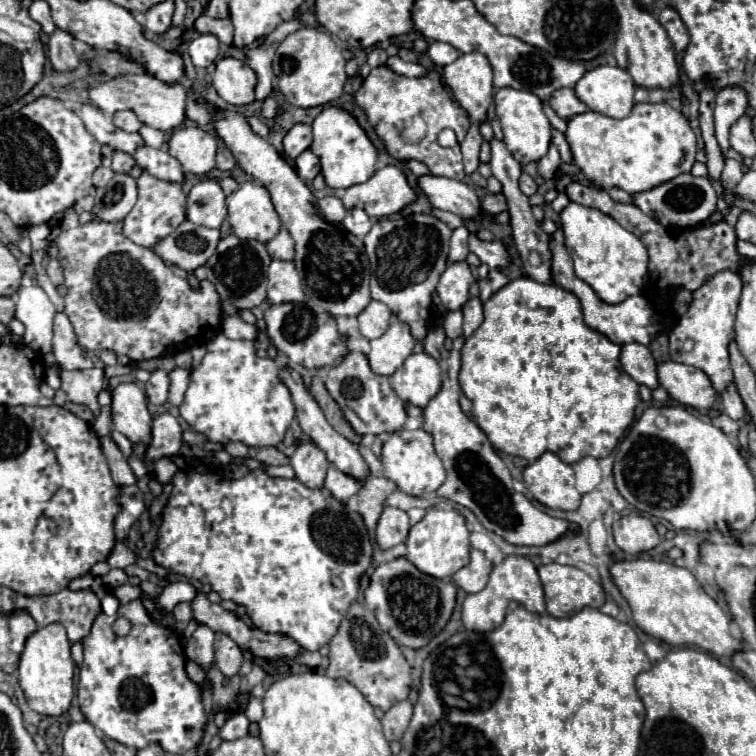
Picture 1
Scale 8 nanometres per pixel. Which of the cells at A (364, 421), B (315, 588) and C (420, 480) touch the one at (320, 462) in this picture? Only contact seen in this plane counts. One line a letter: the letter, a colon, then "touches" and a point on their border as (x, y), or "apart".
A: apart
B: touches (305, 484)
C: apart

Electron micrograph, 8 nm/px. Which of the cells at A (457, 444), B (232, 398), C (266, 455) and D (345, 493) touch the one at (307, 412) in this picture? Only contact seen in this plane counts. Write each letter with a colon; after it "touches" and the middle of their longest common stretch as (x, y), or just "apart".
A: apart
B: touches (289, 392)
C: apart
D: touches (345, 473)

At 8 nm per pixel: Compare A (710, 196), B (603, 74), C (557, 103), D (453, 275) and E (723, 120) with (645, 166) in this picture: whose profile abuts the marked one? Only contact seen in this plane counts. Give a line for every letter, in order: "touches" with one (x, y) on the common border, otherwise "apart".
A: touches (661, 183)
B: touches (612, 116)
C: touches (577, 114)
D: apart
E: apart

